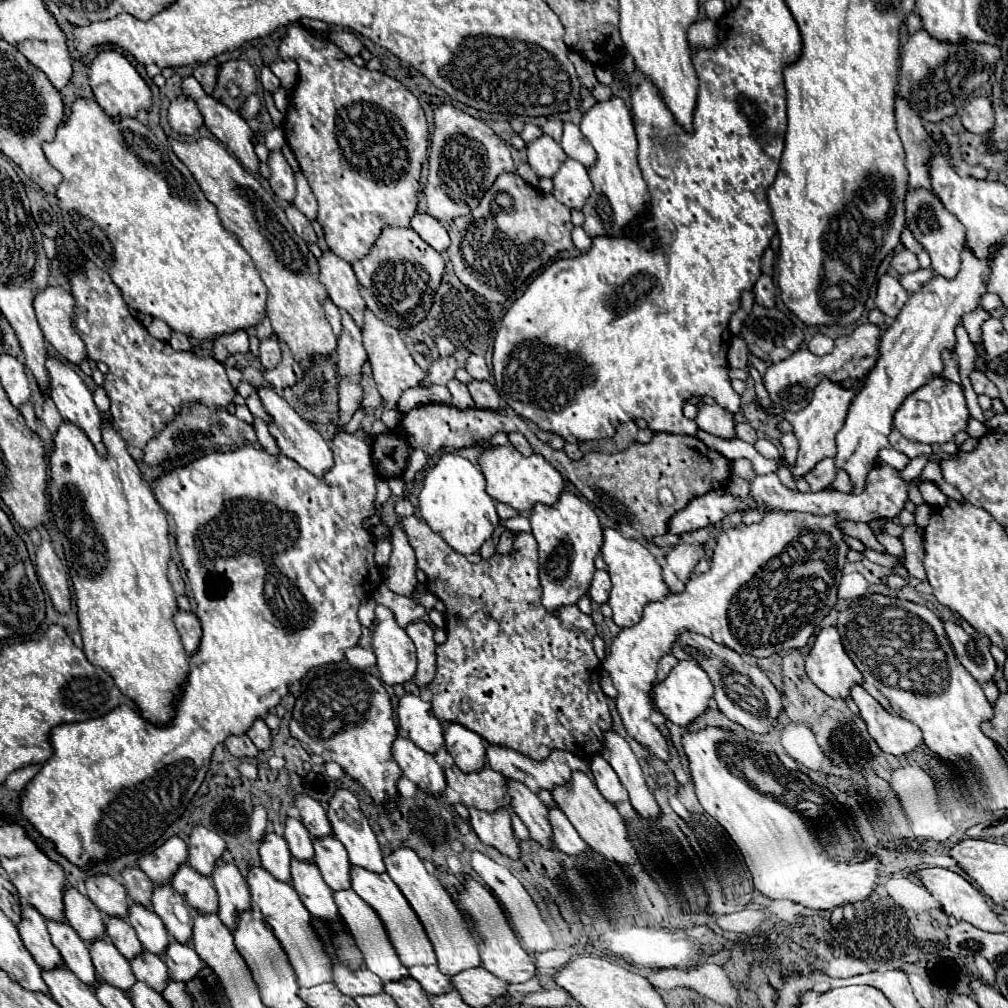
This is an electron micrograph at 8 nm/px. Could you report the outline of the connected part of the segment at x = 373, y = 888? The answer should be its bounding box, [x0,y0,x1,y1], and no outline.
[351,865,435,967]

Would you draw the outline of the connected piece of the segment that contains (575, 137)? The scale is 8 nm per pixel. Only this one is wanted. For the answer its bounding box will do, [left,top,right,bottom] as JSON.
[561,121,597,167]

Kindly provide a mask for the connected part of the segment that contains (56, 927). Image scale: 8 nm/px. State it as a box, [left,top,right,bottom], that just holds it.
[47,919,95,985]

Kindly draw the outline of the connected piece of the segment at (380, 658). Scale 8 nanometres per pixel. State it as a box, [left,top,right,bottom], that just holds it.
[371,607,417,685]

